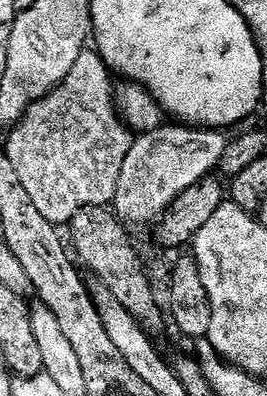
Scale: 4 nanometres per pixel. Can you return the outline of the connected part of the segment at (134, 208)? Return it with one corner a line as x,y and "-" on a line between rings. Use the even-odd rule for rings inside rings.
164,123
158,129
150,129
134,138
129,147
129,155
125,155
125,164
121,167
121,179
117,179
117,195
113,202
113,212
124,225
154,226
170,205
193,183
203,177
212,176
218,170
221,155
225,155
229,137
226,132
217,129
200,129
182,123

